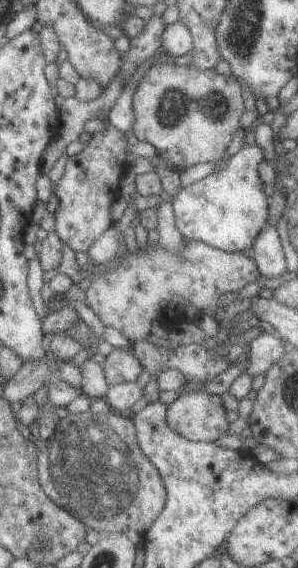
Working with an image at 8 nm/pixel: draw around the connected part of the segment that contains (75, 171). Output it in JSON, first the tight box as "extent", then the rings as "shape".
{"extent":[52,127,129,252],"shape":[[[110,127],[110,145],[102,147],[102,145],[94,144],[94,140],[86,142],[72,157],[66,159],[64,165],[64,173],[60,176],[57,183],[53,184],[53,193],[58,199],[58,207],[52,215],[53,219],[53,232],[58,235],[62,243],[66,244],[72,251],[86,252],[92,243],[100,236],[102,231],[105,231],[110,225],[116,221],[109,215],[109,208],[112,201],[116,199],[118,179],[128,169],[129,165],[126,160],[126,145],[124,132],[117,131],[114,127]]]}

